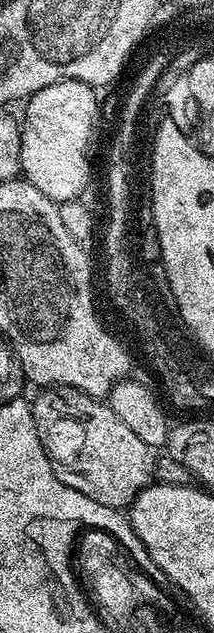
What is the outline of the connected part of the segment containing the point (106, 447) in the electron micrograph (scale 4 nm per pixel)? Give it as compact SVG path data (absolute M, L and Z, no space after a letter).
M44 388L36 399L31 399L34 428L38 428L38 440L44 449L43 457L52 461L54 472L62 484L82 492L82 496L90 496L90 500L98 500L98 504L106 504L110 508L123 511L131 507L134 499L147 486L153 485L156 476L156 458L153 447L142 444L118 416L103 401L92 398L80 390L71 388Z

